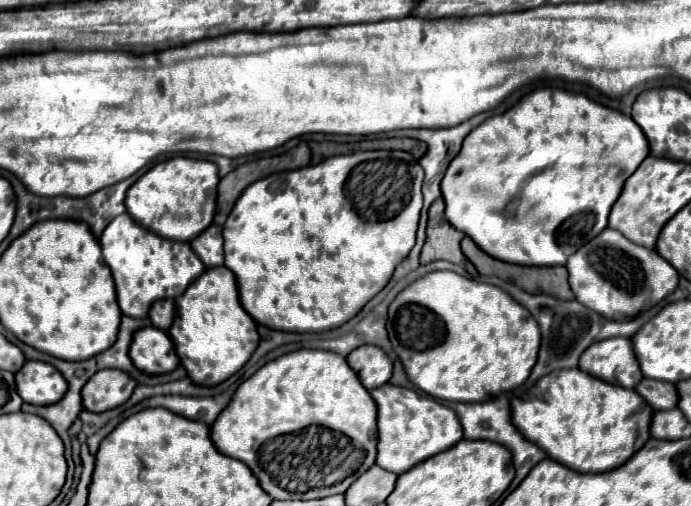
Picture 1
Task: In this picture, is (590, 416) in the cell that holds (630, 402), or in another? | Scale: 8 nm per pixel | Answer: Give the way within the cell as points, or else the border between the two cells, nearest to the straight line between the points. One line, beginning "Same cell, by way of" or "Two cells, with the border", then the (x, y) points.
Same cell, by way of (632, 404), (603, 417)

